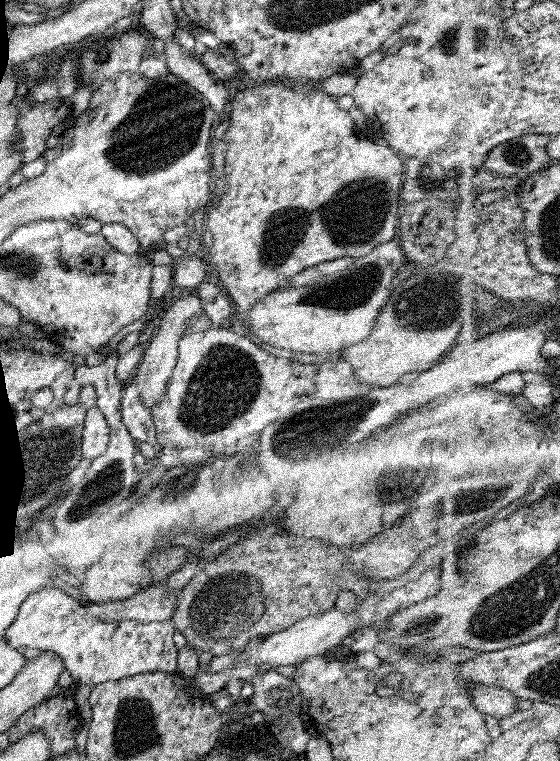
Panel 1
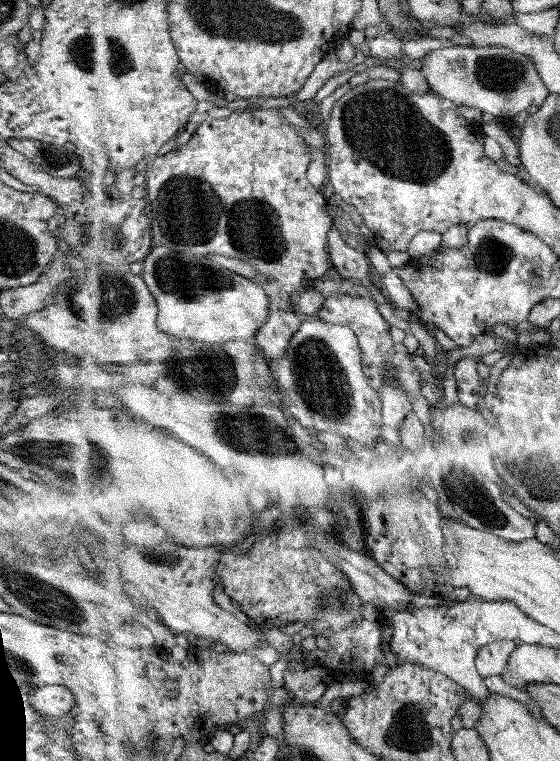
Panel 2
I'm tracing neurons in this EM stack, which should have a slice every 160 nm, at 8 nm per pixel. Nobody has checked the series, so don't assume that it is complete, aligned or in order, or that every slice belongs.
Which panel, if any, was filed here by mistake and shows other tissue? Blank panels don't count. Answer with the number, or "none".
none

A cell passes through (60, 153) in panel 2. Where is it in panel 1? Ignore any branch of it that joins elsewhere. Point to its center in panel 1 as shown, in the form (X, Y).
(524, 156)

